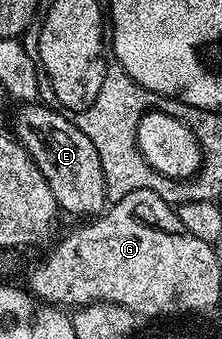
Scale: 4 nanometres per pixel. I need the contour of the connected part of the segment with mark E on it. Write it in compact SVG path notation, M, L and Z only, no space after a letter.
M29 104L21 108L24 110L18 115L24 133L22 143L26 154L34 160L40 175L44 175L63 214L75 213L76 216L86 219L101 214L107 208L108 198L102 183L102 168L92 141L79 131L73 120L66 119L63 112L60 114L41 105Z

